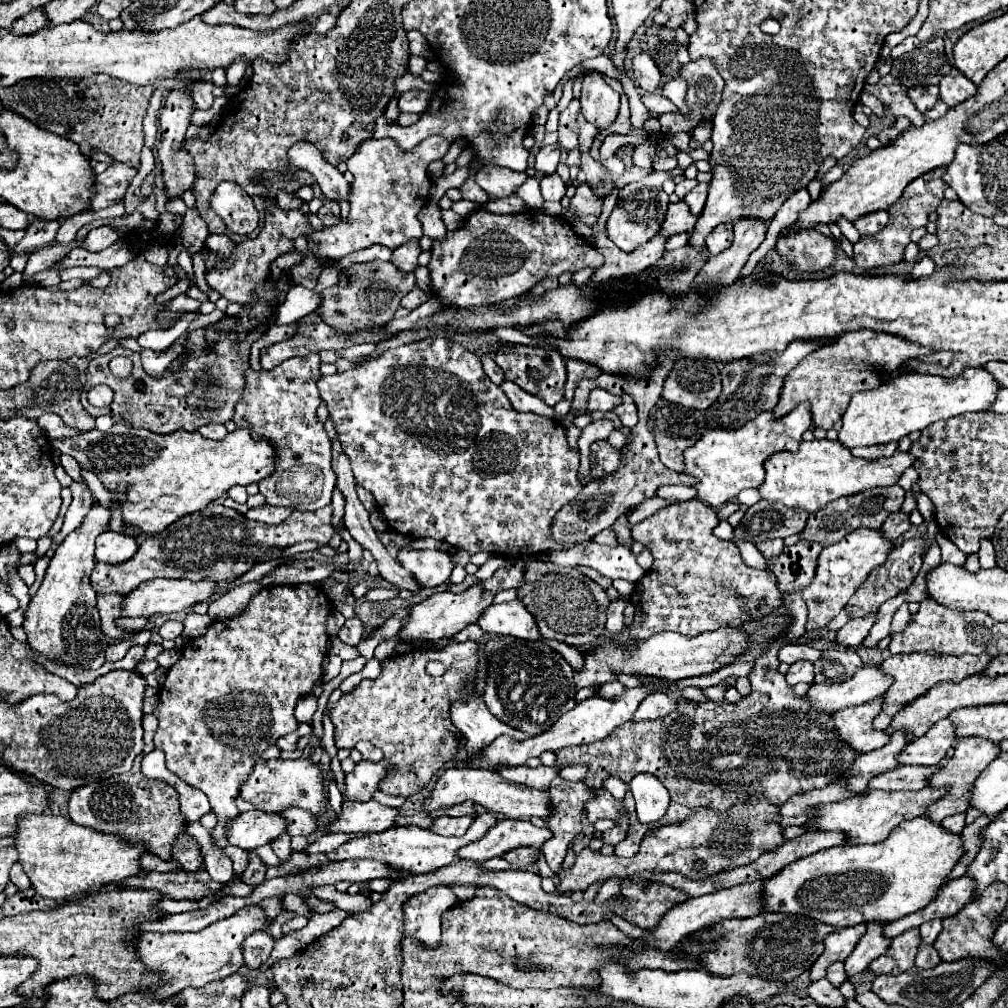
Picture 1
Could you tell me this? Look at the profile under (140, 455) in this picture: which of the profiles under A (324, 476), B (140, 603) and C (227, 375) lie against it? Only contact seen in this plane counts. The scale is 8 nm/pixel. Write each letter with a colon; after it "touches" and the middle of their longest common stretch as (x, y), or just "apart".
A: touches (269, 443)
B: apart
C: touches (160, 433)

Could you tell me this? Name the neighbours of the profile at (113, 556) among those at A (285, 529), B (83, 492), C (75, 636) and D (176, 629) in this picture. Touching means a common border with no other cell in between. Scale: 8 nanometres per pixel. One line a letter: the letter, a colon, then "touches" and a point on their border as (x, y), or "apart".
A: touches (124, 561)
B: apart
C: touches (95, 545)
D: apart

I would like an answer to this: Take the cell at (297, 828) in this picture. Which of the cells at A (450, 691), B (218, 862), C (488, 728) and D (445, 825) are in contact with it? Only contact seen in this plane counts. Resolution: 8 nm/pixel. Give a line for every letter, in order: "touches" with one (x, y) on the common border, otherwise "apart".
A: apart
B: apart
C: apart
D: apart

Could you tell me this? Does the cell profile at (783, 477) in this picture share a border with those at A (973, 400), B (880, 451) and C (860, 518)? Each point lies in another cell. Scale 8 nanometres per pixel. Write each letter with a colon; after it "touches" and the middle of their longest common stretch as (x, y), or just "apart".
A: touches (843, 445)
B: touches (870, 458)
C: touches (852, 495)

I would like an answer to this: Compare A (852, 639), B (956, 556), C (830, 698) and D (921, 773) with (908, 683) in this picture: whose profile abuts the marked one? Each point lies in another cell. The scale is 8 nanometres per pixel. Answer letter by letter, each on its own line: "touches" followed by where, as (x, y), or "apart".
A: apart
B: apart
C: touches (889, 675)
D: apart

